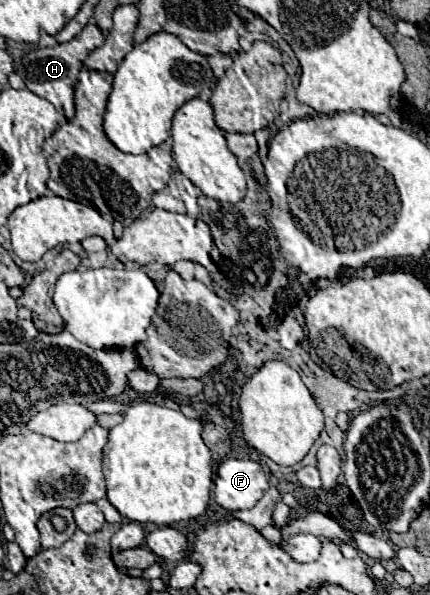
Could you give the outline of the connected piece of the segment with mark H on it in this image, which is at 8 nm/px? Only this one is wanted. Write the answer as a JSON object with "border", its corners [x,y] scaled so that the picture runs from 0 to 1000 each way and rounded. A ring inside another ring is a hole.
{"border":[[[207,40],[202,50],[188,61],[174,61],[165,71],[147,71],[147,74],[133,74],[123,81],[81,81],[81,84],[63,87],[53,94],[53,104],[49,104],[53,108],[53,138],[58,138],[58,145],[77,158],[114,168],[137,192],[147,192],[156,202],[165,202],[170,192],[174,192],[170,145],[174,145],[179,124],[193,111],[193,97],[216,81],[226,81],[235,74],[240,74],[240,57],[230,61],[226,47],[216,40]],[[207,57],[212,57],[212,64],[207,64]]]}

